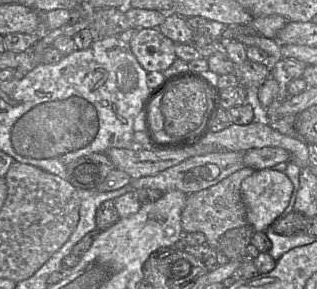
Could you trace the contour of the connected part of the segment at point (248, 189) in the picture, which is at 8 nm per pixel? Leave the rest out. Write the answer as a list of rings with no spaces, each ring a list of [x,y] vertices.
[[[272,168],[255,171],[241,183],[247,222],[255,232],[266,231],[287,208],[293,184],[284,172]]]

